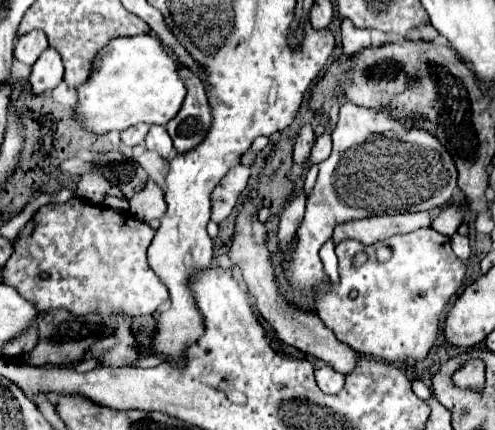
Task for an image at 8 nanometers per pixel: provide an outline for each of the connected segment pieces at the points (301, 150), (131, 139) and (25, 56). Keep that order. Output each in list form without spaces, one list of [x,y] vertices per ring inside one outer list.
[[[308,124],[296,136],[296,142],[294,142],[294,162],[296,164],[304,164],[308,160],[308,156],[310,156],[312,146],[314,146],[314,130]]]
[[[136,124],[136,126],[132,126],[132,128],[128,128],[128,130],[122,132],[122,142],[124,142],[126,146],[142,144],[144,138],[146,138],[146,134],[148,134],[148,130],[150,130],[148,124]]]
[[[32,30],[32,32],[16,38],[14,58],[24,62],[24,64],[28,64],[28,66],[32,66],[46,48],[48,48],[48,40],[46,40],[44,32]]]

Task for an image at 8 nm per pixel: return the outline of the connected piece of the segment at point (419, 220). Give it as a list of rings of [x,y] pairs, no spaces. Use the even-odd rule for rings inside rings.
[[[430,212],[398,214],[398,216],[372,216],[364,220],[354,220],[350,224],[340,224],[334,230],[332,242],[340,244],[344,240],[358,240],[360,244],[376,244],[396,234],[408,234],[418,228],[428,228],[432,224]]]

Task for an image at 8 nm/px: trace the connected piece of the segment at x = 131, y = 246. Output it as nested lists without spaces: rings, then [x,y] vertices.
[[[76,196],[64,204],[48,204],[14,240],[14,254],[2,272],[4,284],[16,288],[40,310],[66,308],[76,316],[94,310],[100,314],[124,310],[128,316],[154,314],[168,302],[168,290],[146,260],[152,238],[154,230],[132,214],[88,204]]]

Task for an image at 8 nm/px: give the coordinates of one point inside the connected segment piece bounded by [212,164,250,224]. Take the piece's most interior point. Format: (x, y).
(224, 198)

